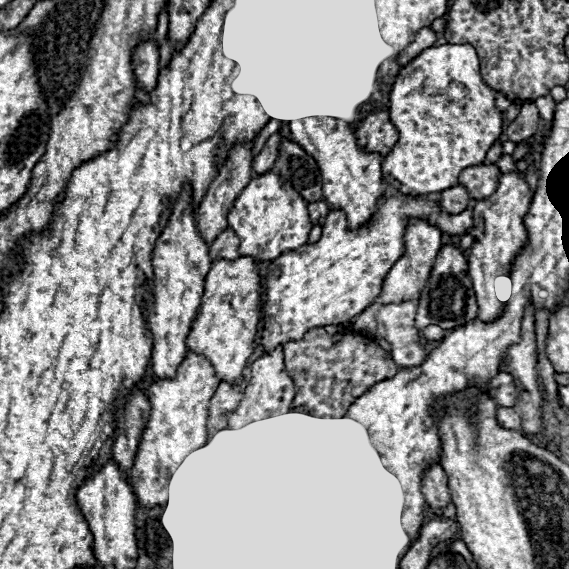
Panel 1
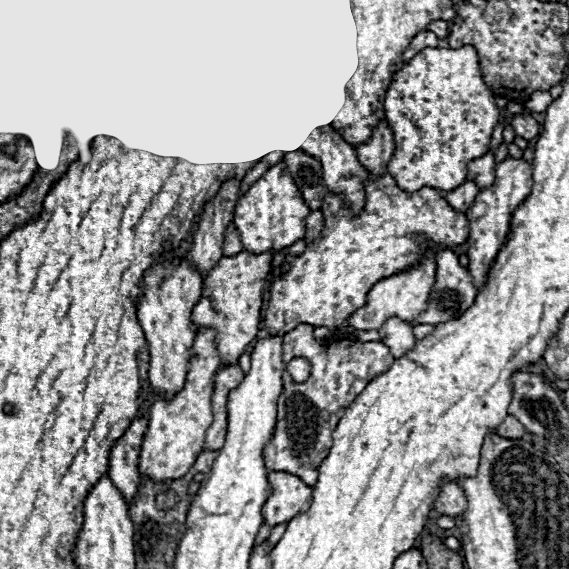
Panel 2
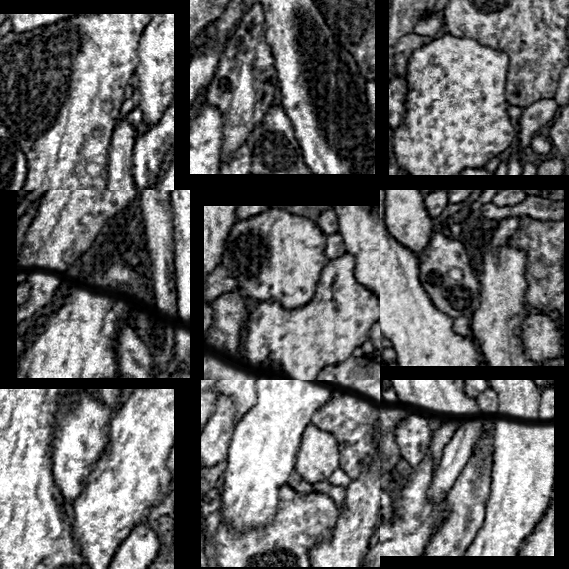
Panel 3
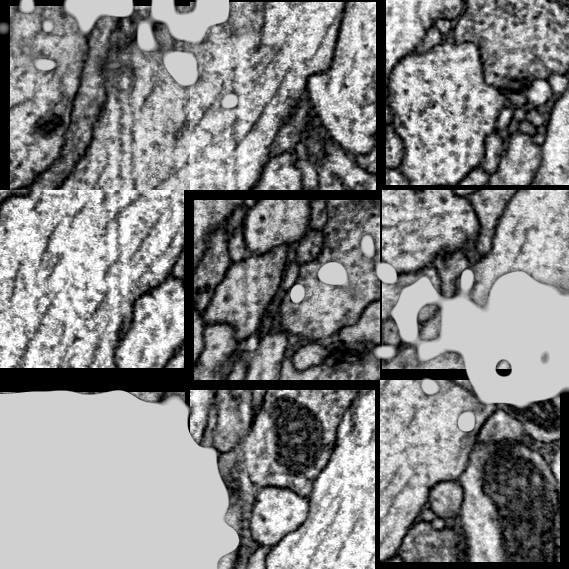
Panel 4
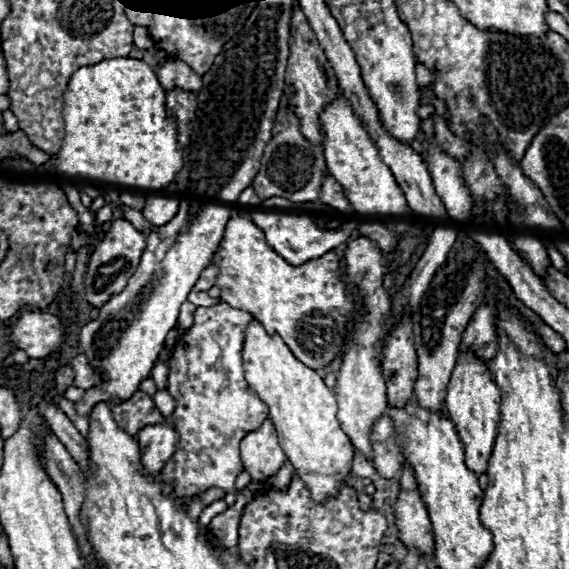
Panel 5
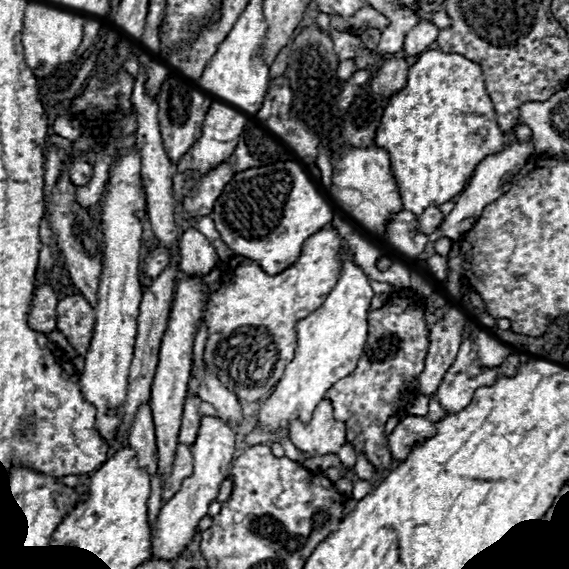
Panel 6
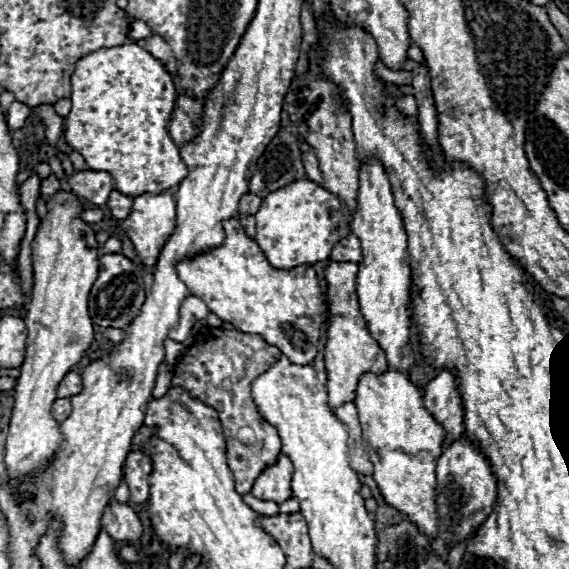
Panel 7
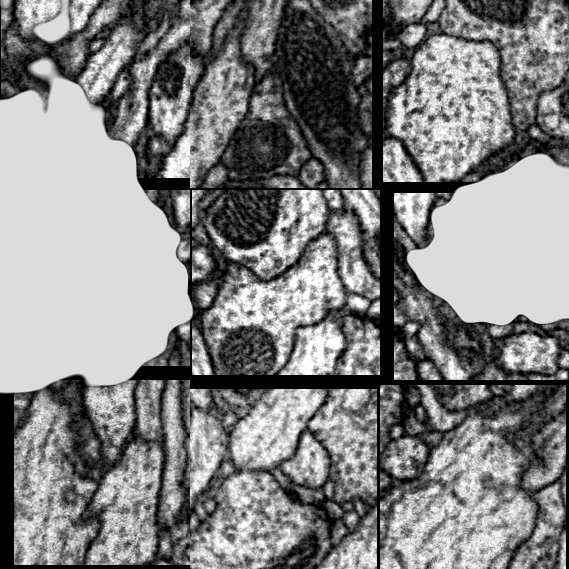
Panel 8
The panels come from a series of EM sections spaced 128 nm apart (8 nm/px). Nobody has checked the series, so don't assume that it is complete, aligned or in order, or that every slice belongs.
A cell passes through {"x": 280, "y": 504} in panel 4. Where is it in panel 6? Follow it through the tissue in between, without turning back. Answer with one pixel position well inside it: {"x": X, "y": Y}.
{"x": 323, "y": 436}

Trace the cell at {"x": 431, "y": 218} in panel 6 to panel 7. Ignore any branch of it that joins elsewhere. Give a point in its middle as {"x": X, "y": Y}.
{"x": 93, "y": 186}

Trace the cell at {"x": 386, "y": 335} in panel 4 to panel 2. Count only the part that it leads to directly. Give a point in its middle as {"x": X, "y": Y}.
{"x": 398, "y": 336}

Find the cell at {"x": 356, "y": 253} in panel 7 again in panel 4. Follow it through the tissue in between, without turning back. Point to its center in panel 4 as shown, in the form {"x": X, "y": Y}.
{"x": 238, "y": 251}

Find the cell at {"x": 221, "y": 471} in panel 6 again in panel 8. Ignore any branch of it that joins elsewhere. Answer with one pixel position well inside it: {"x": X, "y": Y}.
{"x": 206, "y": 443}

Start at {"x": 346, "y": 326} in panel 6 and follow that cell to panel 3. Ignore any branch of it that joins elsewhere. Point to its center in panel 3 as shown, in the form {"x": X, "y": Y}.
{"x": 265, "y": 446}

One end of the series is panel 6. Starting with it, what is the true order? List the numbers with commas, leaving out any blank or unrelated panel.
6, 8, 5, 3, 7, 1, 2, 4

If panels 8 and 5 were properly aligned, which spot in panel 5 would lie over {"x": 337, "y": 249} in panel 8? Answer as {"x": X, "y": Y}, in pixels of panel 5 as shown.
{"x": 235, "y": 237}

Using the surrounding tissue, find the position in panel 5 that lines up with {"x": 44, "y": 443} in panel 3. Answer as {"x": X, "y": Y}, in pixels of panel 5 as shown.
{"x": 511, "y": 434}

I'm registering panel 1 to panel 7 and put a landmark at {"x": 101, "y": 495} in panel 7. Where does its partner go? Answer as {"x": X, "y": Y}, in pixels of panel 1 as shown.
{"x": 467, "y": 495}

